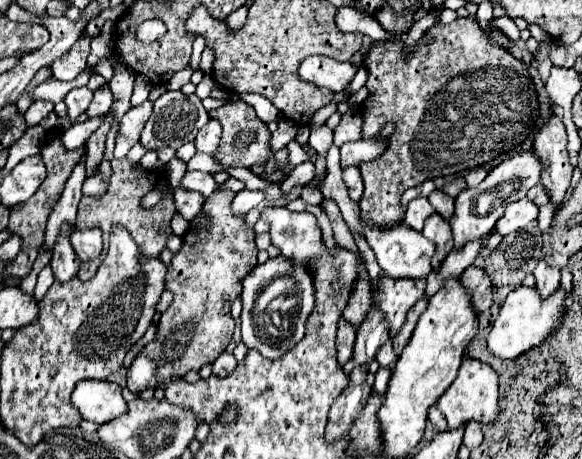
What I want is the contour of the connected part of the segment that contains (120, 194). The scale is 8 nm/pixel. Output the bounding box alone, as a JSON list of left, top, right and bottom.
[76,158,176,256]

